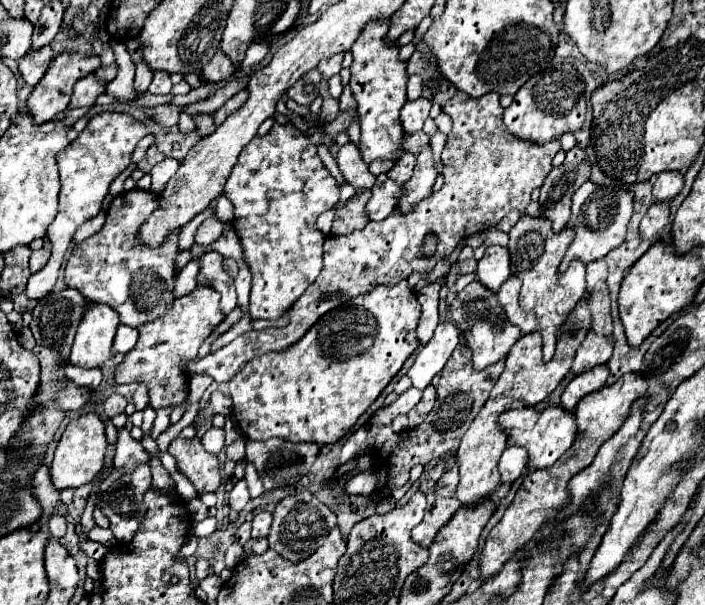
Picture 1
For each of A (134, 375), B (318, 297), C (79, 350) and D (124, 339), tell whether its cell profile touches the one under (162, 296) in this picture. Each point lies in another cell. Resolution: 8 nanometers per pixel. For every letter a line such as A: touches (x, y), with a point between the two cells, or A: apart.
A: touches (157, 316)
B: apart
C: touches (109, 306)
D: touches (128, 325)

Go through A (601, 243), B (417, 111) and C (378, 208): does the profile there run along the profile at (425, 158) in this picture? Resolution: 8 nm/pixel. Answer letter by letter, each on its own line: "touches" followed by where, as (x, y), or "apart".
A: apart
B: apart
C: touches (400, 196)

